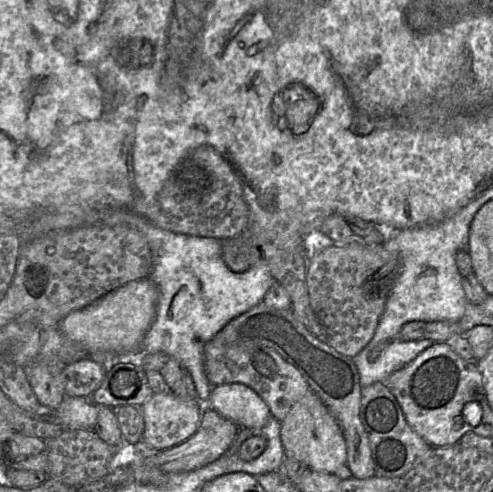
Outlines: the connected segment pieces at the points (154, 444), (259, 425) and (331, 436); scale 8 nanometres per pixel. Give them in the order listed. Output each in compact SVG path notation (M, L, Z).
M158 393L141 406L144 419L142 443L154 452L170 449L192 437L200 423L204 411L203 402L186 400L173 393Z
M243 384L213 387L207 403L209 409L215 410L239 428L252 431L260 431L272 417L262 398Z
M313 391L297 401L280 422L280 435L285 458L295 459L308 469L334 474L338 467L347 464L346 442L341 427Z

